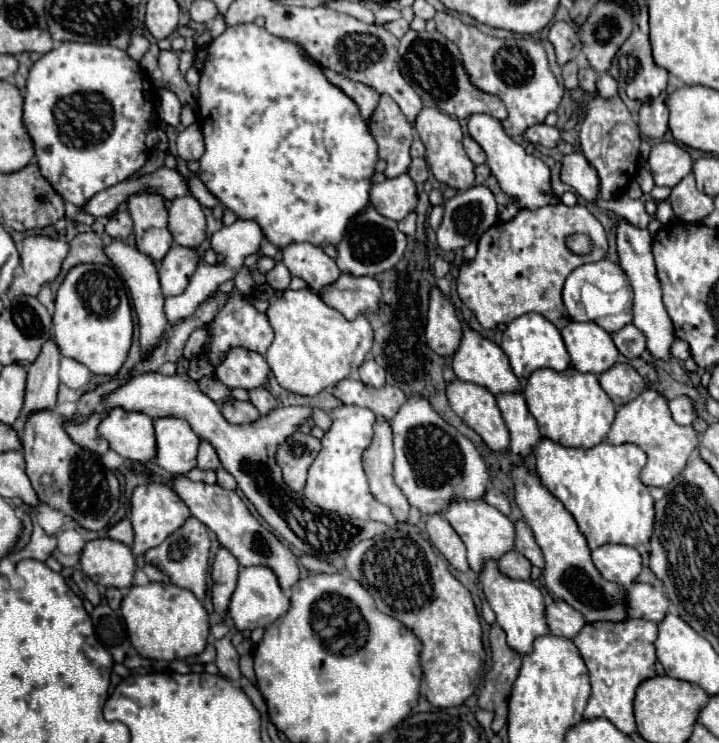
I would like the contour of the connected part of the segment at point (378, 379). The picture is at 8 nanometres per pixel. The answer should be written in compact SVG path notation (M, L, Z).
M368 359L358 367L358 377L362 383L372 387L382 387L386 383L386 373L374 359Z

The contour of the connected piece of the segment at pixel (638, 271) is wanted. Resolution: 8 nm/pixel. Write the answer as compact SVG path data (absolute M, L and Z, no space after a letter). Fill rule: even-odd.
M620 219L616 223L616 245L618 245L618 261L624 269L630 287L634 291L634 325L646 335L648 349L654 357L668 359L670 357L670 345L674 341L674 329L672 319L668 317L668 311L662 305L662 289L660 281L656 277L656 265L652 257L652 235L648 229L640 229L632 225L626 219Z

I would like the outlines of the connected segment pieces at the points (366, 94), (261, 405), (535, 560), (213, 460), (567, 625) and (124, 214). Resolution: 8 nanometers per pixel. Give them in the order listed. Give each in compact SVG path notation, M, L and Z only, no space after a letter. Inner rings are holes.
M324 69L324 75L328 77L328 81L332 81L332 85L336 85L338 89L342 89L348 97L352 97L352 101L356 101L356 105L360 109L360 115L364 117L364 121L368 121L368 117L372 115L372 111L374 111L380 95L372 87L368 87L364 83L358 83L358 81L350 81L350 79L342 77L336 71Z
M250 389L248 395L250 395L252 405L260 411L260 415L266 415L278 405L278 401L268 393L268 389Z
M522 519L516 521L514 527L516 527L514 549L520 551L524 557L528 557L532 565L536 565L536 567L542 569L542 567L544 567L544 559L542 559L542 551L540 551L540 547L538 547L536 541L534 541L534 533L532 533L532 529L530 529Z
M200 441L200 447L198 447L198 467L200 469L220 469L220 459L216 455L216 451L212 449L212 445L208 441Z
M562 599L546 607L546 623L552 635L560 635L566 639L574 639L576 633L586 625L584 617Z
M116 211L106 223L106 233L114 239L126 239L132 233L132 217L128 211Z

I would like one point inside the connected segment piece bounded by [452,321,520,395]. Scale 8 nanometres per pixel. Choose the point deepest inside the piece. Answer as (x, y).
(478, 359)

